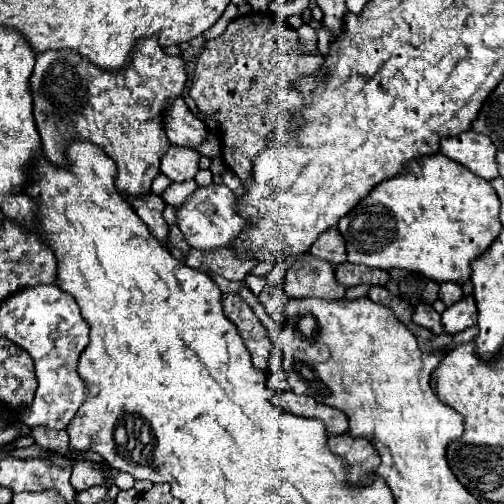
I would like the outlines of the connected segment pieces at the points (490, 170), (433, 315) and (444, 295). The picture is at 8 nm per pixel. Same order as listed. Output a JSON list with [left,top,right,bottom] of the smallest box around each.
[[440,130,498,180],[412,304,442,334],[438,282,464,306]]

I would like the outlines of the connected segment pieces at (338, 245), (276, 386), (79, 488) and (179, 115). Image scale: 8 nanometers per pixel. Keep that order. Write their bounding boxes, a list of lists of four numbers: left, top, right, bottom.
[[310,228,346,264],[268,372,290,392],[70,462,104,492],[164,98,208,150]]

